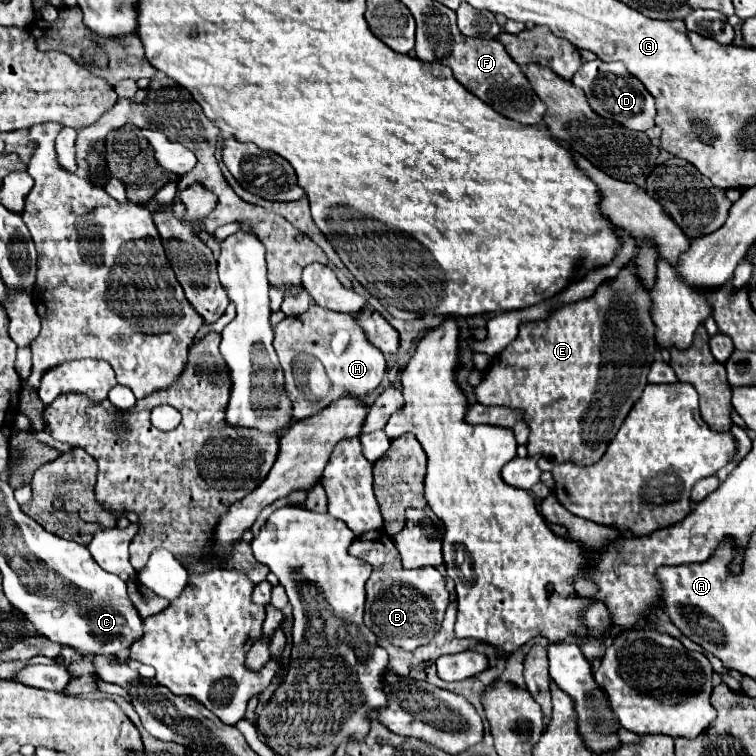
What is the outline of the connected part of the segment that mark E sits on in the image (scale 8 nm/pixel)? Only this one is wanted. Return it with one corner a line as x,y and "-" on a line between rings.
622,269
610,285
600,285
590,299
564,305
552,311
546,321
520,325
520,337
490,361
474,395
480,405
502,405
522,413
524,423
530,427
526,445
528,457
542,457
540,461
550,465
566,461
574,465
594,465
648,385
646,375
654,353
656,341
650,319
650,293
640,289
640,281
636,281
632,269

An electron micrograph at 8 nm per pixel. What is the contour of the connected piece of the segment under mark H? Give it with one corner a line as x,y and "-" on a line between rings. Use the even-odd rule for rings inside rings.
312,303
310,309
306,313
302,313
300,317
286,317
284,321
280,321
280,327
274,329
274,349
278,353
280,365
284,369
286,379
290,381
290,385
296,385
292,369
294,369
294,357
298,353
306,353
306,355
320,359
332,381
330,393
318,401
302,397
302,391
300,393
286,391
292,401
292,419
294,421
308,419
308,417
316,415
320,409
332,405
334,401
338,401
342,397
364,399
364,395
368,395
368,391
374,391
380,385
384,371
386,371
386,359
384,359
382,351
376,349
364,337
364,331
360,329
360,325
356,323
356,319
352,315
336,313
330,309
324,309
316,303

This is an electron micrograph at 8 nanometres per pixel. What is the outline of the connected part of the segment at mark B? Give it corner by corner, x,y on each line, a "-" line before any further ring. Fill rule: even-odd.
372,531
356,537
348,547
348,553
360,557
372,565
372,575
366,587
366,627
372,629
380,639
390,639
396,647
406,651
414,651
420,647
420,639
424,629
430,625
430,617
444,617
448,607
448,589
444,575
434,567
424,569
404,569
400,561
400,553
394,547
394,541
386,531

